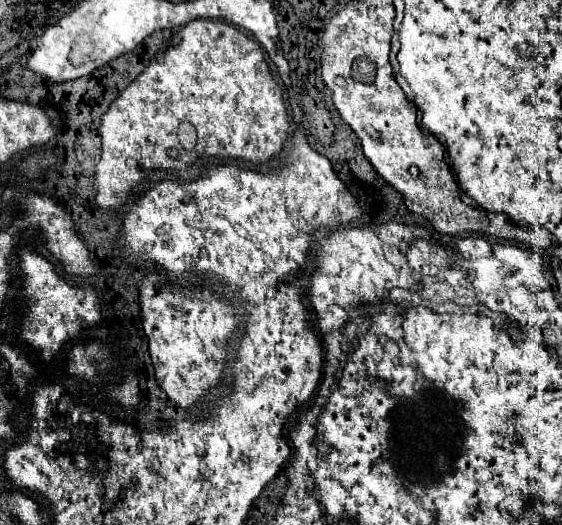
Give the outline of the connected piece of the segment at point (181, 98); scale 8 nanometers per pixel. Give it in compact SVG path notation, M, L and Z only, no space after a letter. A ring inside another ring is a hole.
M195 19L181 29L181 43L171 47L163 61L151 61L147 69L111 103L109 111L101 117L101 161L95 167L95 189L97 205L103 209L119 209L131 189L143 179L147 169L177 169L185 171L189 167L187 155L181 153L181 143L177 137L177 127L189 121L197 131L195 155L215 155L215 157L235 157L255 161L267 161L277 155L287 139L287 111L283 103L283 91L271 77L269 65L263 59L263 49L257 41L249 39L233 25L223 21Z

